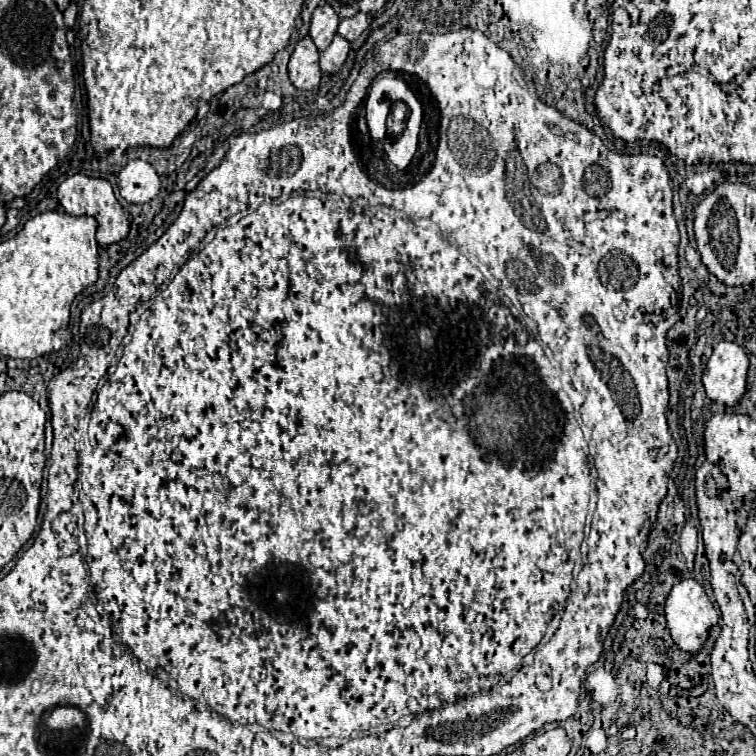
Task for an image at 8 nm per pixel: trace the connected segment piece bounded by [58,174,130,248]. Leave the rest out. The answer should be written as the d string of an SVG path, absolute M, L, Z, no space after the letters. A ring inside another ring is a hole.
M74 174L70 178L66 178L60 186L58 186L58 200L62 204L62 208L70 214L70 216L94 216L98 220L98 230L96 230L96 242L106 248L114 242L120 242L122 238L126 238L128 230L130 230L130 222L128 216L122 208L122 204L116 200L112 186L108 180L104 178L90 178L90 176L82 176L82 174Z

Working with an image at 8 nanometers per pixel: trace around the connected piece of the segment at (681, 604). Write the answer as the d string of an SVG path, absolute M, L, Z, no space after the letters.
M682 580L678 582L670 596L666 598L666 622L668 622L668 630L672 634L672 640L674 644L684 650L684 652L690 652L690 654L698 654L702 644L706 642L708 638L708 632L714 624L718 624L718 614L712 606L712 602L708 600L704 588L696 582L696 580Z

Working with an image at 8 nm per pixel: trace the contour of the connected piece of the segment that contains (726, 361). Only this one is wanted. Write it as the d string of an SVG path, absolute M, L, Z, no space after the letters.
M720 342L702 376L706 396L712 402L724 406L736 406L746 392L746 374L748 374L748 356L734 342Z

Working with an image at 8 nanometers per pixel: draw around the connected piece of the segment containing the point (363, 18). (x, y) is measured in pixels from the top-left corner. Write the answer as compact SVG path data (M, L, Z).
M358 12L356 16L352 16L352 18L344 18L344 20L340 22L340 26L338 26L338 34L340 34L342 38L346 38L348 42L354 42L354 40L356 40L368 26L370 26L368 14Z

